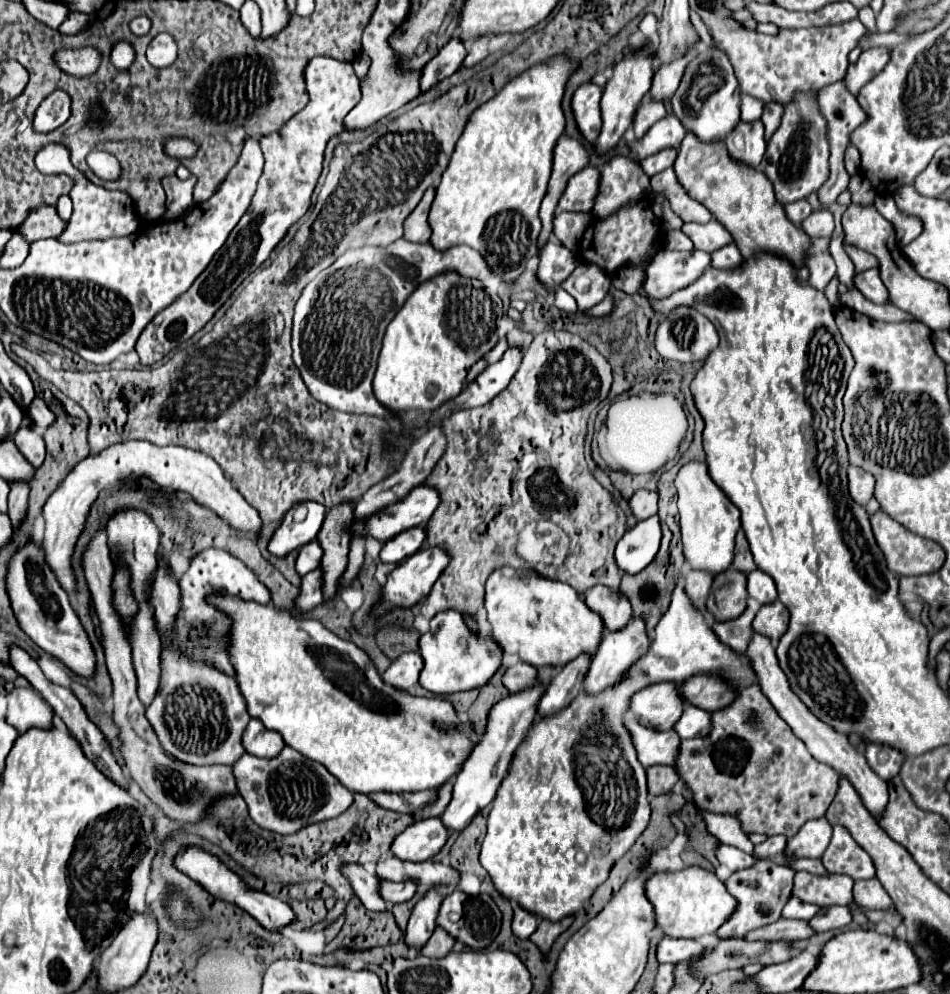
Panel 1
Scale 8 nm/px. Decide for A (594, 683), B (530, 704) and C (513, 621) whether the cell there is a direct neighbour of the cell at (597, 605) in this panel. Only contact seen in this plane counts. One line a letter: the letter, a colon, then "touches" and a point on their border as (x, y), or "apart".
A: touches (620, 628)
B: apart
C: touches (595, 612)

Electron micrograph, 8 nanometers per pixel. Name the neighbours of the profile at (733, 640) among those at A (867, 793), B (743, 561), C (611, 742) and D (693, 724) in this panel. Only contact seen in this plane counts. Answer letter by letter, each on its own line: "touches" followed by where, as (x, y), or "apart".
A: touches (749, 643)
B: apart
C: touches (724, 642)
D: apart

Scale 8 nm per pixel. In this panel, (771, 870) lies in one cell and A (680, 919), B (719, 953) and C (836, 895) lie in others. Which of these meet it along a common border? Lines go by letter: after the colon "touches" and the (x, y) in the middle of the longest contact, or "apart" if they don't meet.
A: touches (735, 907)
B: touches (732, 938)
C: touches (793, 882)

